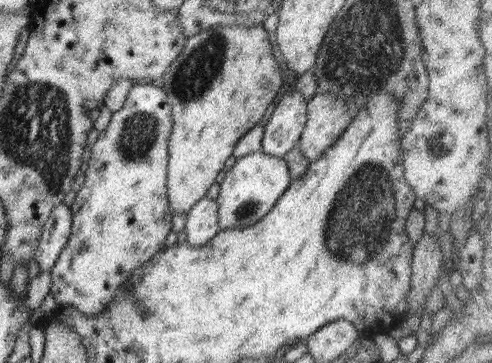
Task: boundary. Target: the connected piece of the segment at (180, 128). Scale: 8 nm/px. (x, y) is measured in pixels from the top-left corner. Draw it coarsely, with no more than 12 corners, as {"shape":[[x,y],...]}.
{"shape":[[260,24],[187,39],[158,84],[167,195],[186,213],[283,75]]}

